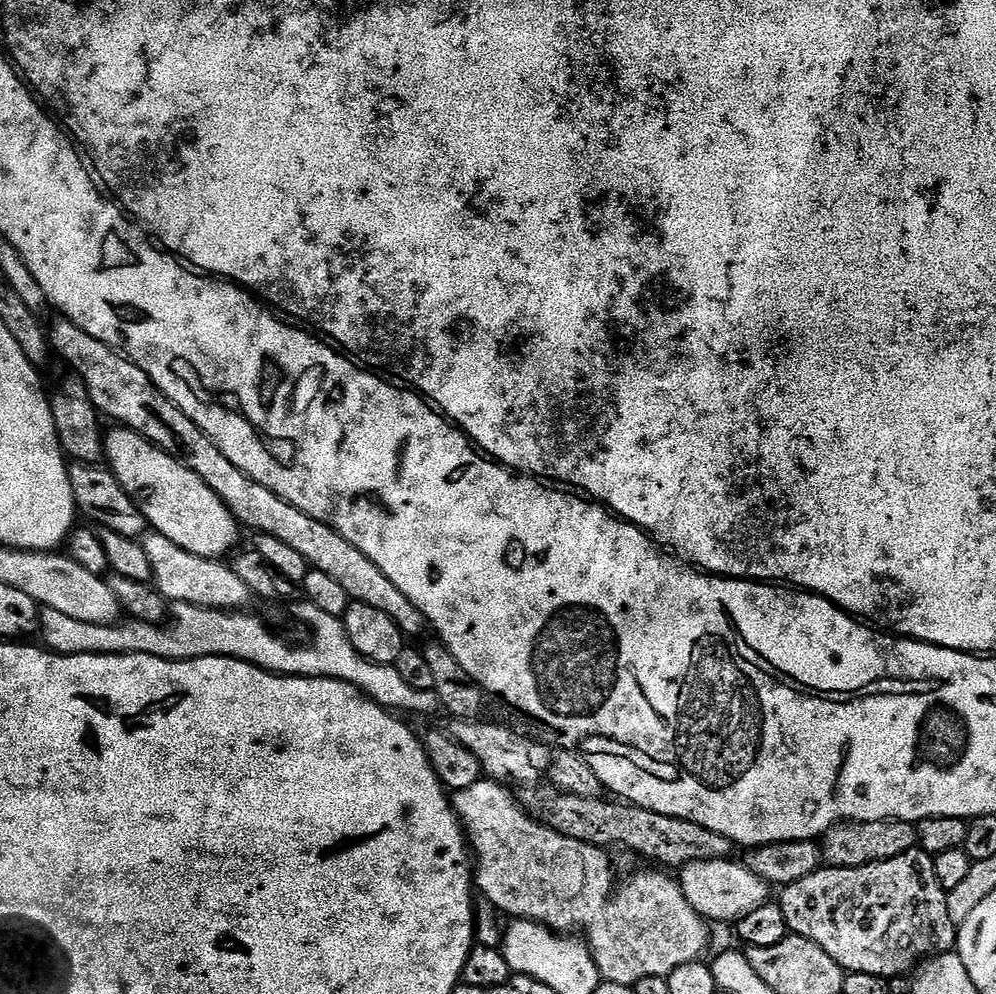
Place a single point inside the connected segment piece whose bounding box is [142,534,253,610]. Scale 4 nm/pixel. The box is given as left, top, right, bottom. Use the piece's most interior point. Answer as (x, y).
(180, 577)

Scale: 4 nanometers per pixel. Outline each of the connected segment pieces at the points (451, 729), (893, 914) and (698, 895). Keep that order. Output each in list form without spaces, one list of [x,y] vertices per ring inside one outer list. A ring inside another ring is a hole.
[[[484,718],[453,719],[451,723],[452,725],[447,725],[446,728],[448,735],[456,739],[478,760],[481,773],[485,777],[497,782],[507,782],[509,785],[516,784],[515,786],[536,786],[545,779],[550,768],[550,748],[547,743],[531,735],[521,734],[512,726],[506,728],[502,724],[487,724]]]
[[[919,846],[910,849],[906,854],[898,854],[898,858],[886,858],[886,862],[870,862],[866,866],[858,866],[857,868],[821,866],[815,872],[806,874],[806,878],[798,878],[798,882],[783,885],[781,892],[784,893],[778,897],[778,903],[782,914],[786,914],[789,933],[802,938],[810,938],[810,942],[818,942],[818,946],[822,946],[822,950],[826,950],[826,954],[830,954],[830,958],[834,958],[834,962],[838,962],[838,966],[842,966],[845,973],[878,974],[885,978],[903,977],[905,974],[911,973],[929,956],[940,956],[944,952],[953,951],[956,946],[958,926],[950,918],[948,892],[938,882],[935,859],[929,852],[922,851]]]
[[[735,859],[711,860],[710,862],[690,862],[679,869],[678,883],[682,894],[686,894],[686,902],[694,906],[698,915],[705,921],[729,920],[735,922],[741,916],[750,914],[750,910],[758,910],[758,906],[769,903],[770,886],[762,878],[758,878],[743,863],[735,864]]]

